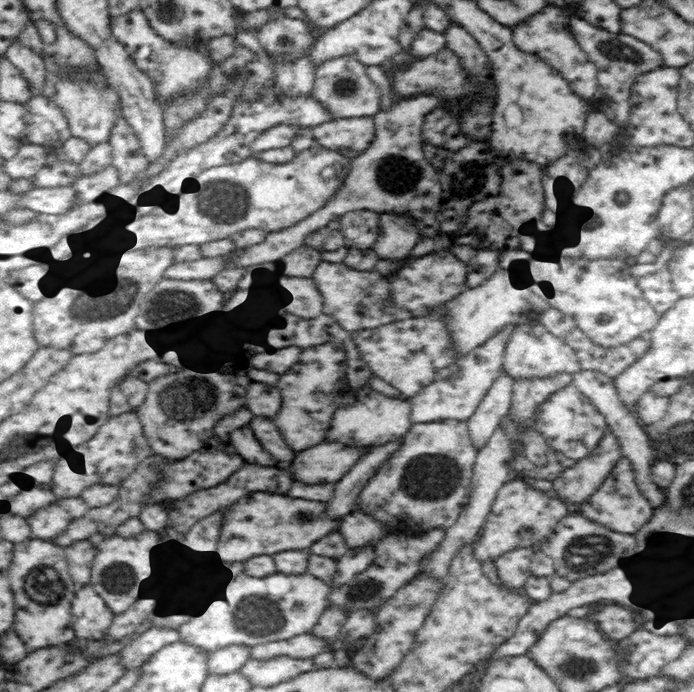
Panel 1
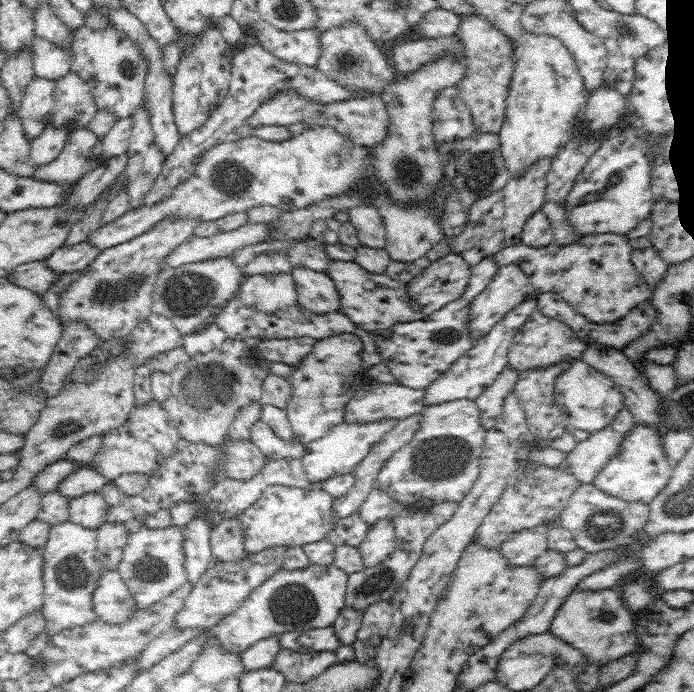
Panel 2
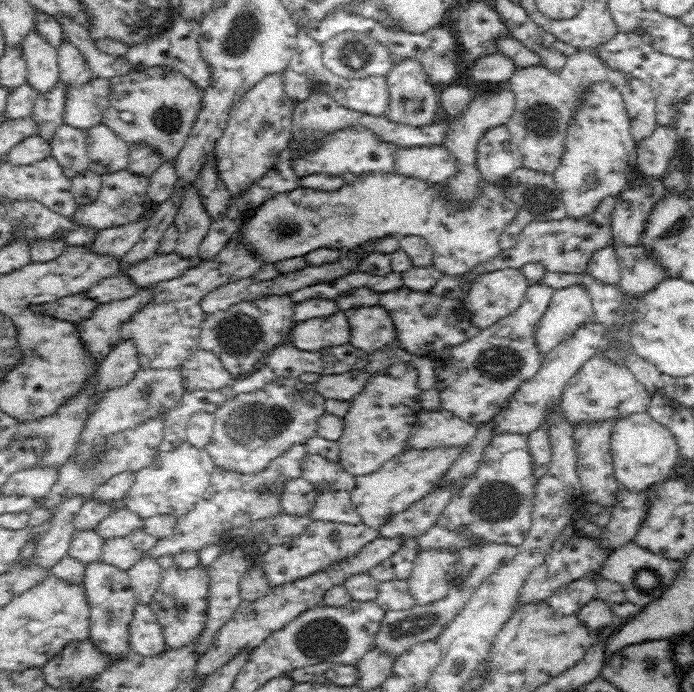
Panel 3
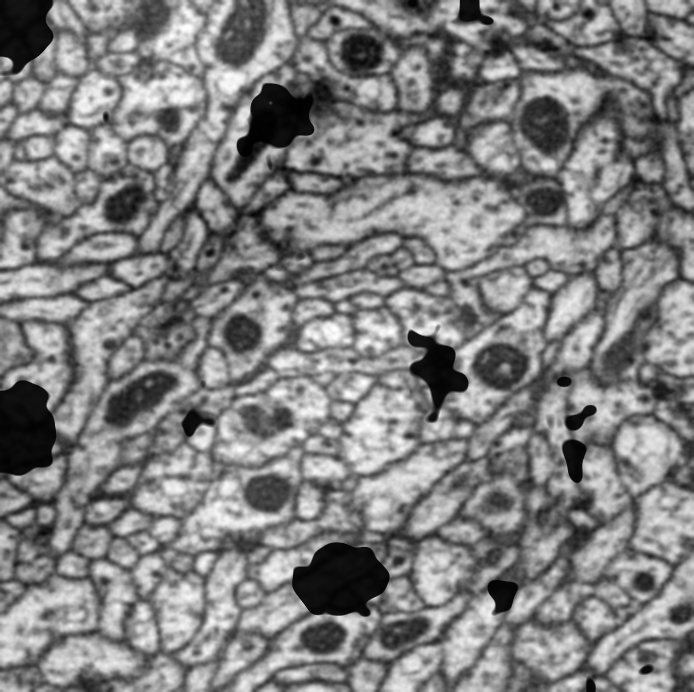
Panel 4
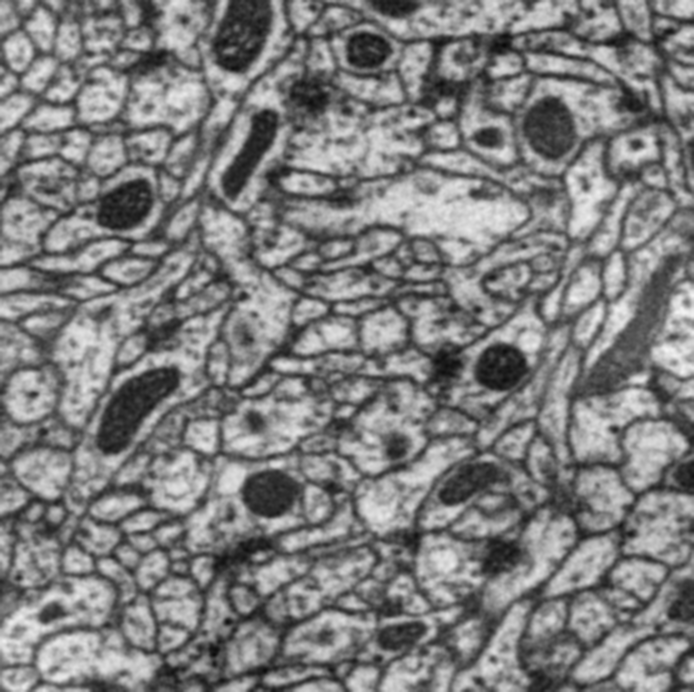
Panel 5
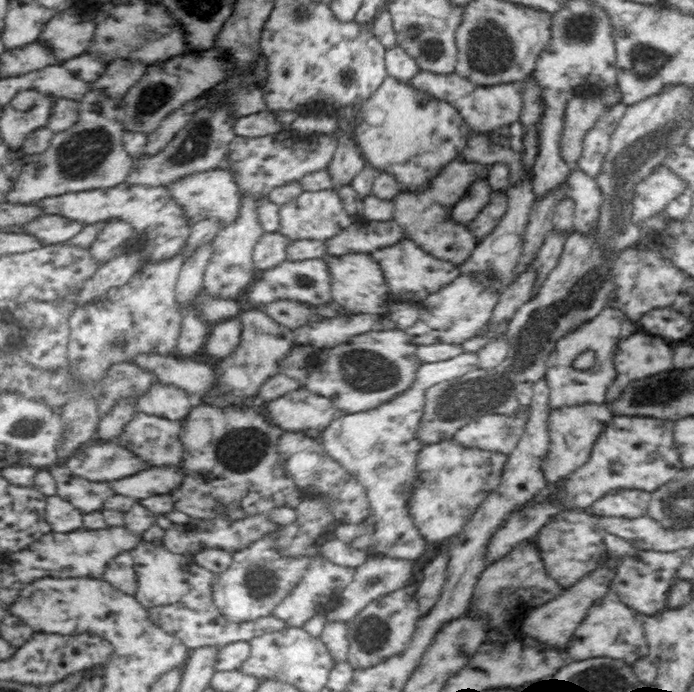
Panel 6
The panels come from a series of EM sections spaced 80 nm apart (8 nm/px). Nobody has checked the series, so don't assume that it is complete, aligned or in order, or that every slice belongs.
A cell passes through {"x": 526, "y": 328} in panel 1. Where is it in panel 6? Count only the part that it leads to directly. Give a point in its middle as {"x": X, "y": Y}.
{"x": 568, "y": 387}

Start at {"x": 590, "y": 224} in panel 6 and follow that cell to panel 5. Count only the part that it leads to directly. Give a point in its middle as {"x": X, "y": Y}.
{"x": 615, "y": 267}

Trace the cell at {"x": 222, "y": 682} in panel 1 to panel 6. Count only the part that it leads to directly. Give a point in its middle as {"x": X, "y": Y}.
{"x": 242, "y": 685}

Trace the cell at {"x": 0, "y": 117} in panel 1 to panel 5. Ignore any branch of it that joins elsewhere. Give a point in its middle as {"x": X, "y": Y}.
{"x": 77, "y": 141}

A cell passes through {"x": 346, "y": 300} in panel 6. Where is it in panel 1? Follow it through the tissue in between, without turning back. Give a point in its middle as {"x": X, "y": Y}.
{"x": 302, "y": 298}

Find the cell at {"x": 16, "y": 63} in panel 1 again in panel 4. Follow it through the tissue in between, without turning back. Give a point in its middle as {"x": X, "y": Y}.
{"x": 71, "y": 59}

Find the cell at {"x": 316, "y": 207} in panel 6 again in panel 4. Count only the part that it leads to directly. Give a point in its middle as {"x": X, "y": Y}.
{"x": 342, "y": 288}

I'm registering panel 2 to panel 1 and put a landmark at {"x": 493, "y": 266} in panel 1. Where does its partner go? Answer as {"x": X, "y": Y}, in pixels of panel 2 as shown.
{"x": 494, "y": 267}

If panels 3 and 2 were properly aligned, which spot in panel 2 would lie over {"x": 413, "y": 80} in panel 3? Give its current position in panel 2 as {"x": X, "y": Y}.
{"x": 356, "y": 32}

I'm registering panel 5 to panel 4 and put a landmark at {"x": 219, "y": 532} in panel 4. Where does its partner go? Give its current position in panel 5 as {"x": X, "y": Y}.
{"x": 219, "y": 532}

